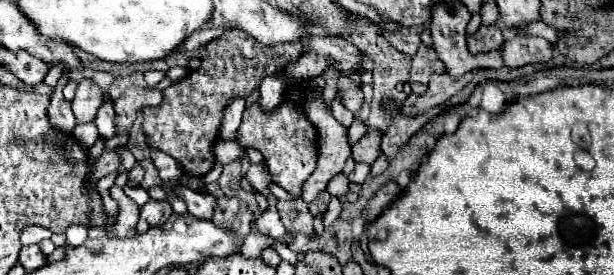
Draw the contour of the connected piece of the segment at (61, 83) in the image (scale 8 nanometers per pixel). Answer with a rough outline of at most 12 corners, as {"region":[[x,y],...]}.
{"region":[[64,71],[51,96],[47,116],[53,128],[71,134],[75,116],[63,90],[69,79]]}

